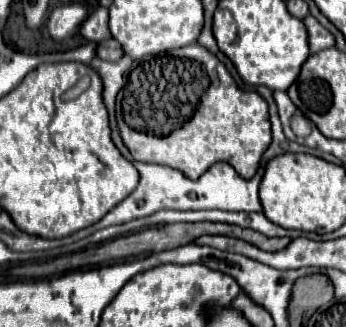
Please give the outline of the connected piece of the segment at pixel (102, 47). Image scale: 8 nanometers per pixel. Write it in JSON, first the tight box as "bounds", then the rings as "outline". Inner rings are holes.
{"bounds":[96,38,124,62],"outline":[[[108,38],[108,40],[102,40],[102,42],[96,46],[96,56],[98,56],[100,60],[116,62],[116,60],[120,60],[124,54],[122,54],[122,46],[118,46],[118,42],[114,42],[112,38]]]}

